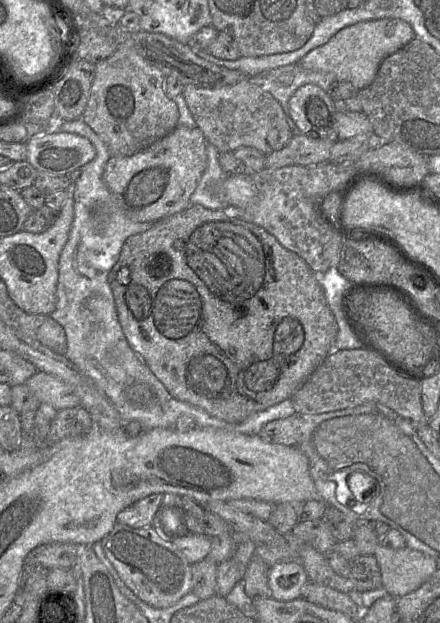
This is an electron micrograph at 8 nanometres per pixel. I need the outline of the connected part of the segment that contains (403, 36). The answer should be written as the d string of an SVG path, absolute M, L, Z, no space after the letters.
M399 18L362 21L339 30L327 43L302 57L298 64L307 70L330 73L335 80L350 82L358 90L362 90L374 81L382 61L414 38L413 28Z

